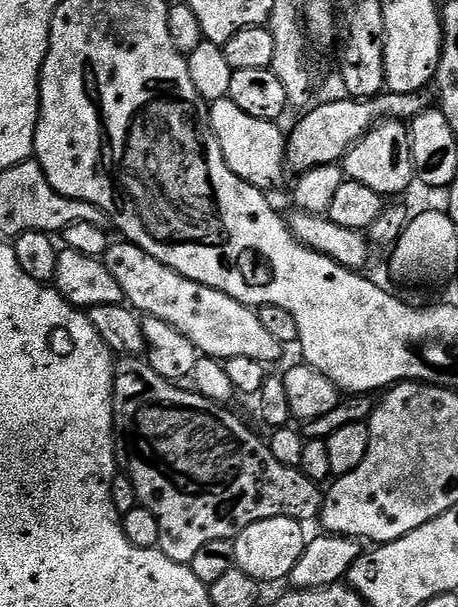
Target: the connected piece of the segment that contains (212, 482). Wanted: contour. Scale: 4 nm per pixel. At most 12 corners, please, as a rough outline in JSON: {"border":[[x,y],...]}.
{"border":[[145,359],[114,435],[158,548],[190,565],[252,522],[322,515],[319,481]]}

